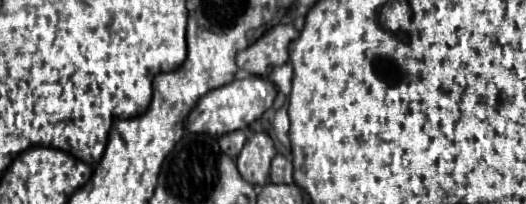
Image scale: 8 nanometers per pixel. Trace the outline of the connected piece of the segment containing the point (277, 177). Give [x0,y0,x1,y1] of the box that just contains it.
[270,154,292,184]

